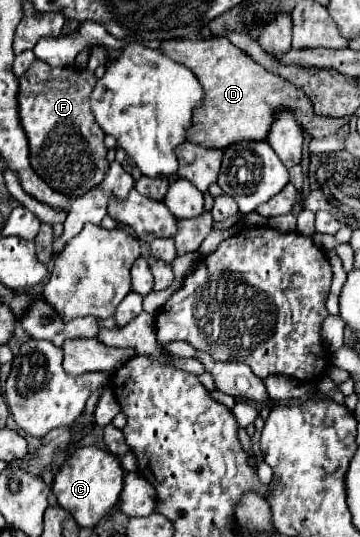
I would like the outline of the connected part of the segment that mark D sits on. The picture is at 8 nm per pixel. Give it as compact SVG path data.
M212 37L212 39L208 39L208 41L204 41L204 39L198 39L198 41L178 41L178 39L174 39L174 41L162 41L162 45L158 47L158 51L162 51L166 57L170 57L170 59L174 59L174 61L178 61L178 63L182 63L182 65L186 65L186 67L190 67L190 71L198 77L198 81L200 81L200 85L202 85L202 89L204 89L204 99L202 99L202 105L194 111L194 125L190 125L190 133L186 133L186 139L188 141L192 141L192 143L198 143L198 145L204 145L204 147L216 147L216 149L226 149L228 145L232 145L232 143L238 143L238 141L260 141L260 139L266 139L266 133L268 133L268 129L270 129L270 125L272 125L272 115L274 115L274 109L282 109L282 107L288 107L288 109L294 109L294 113L298 115L298 121L300 121L300 125L304 127L304 129L308 129L312 135L318 135L318 137L326 137L326 135L330 135L330 133L334 133L342 123L344 123L344 119L338 119L338 121L334 121L334 119L322 119L322 117L316 117L314 113L312 113L312 105L310 105L310 99L306 97L306 93L304 93L304 97L302 97L302 89L296 89L296 85L292 85L290 81L286 81L286 79L282 79L282 77L278 77L278 75L274 75L274 73L268 73L262 65L258 65L250 55L246 55L242 49L238 49L236 45L232 45L226 37Z

